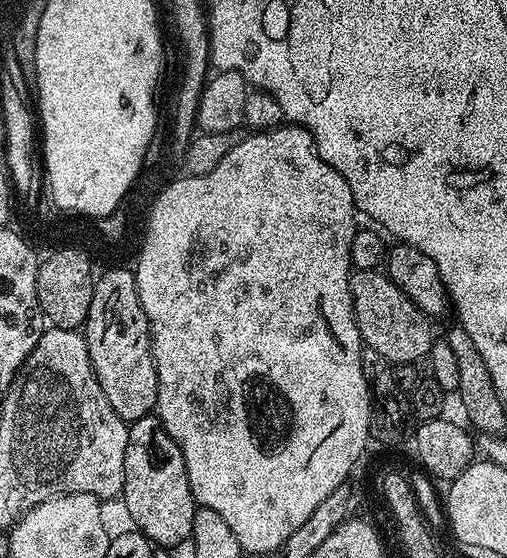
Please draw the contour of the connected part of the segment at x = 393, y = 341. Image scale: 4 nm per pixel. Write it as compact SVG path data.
M378 269L351 272L350 290L354 300L354 318L365 348L380 351L384 359L398 367L418 363L421 357L423 360L429 354L432 344L431 322L426 314L418 310L416 303L412 303L412 299L408 299L408 295L404 295L404 291L390 281L385 272Z

